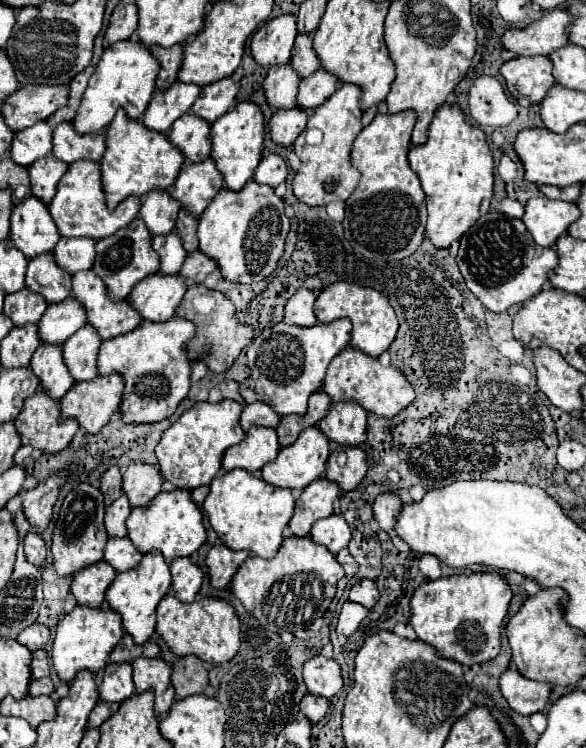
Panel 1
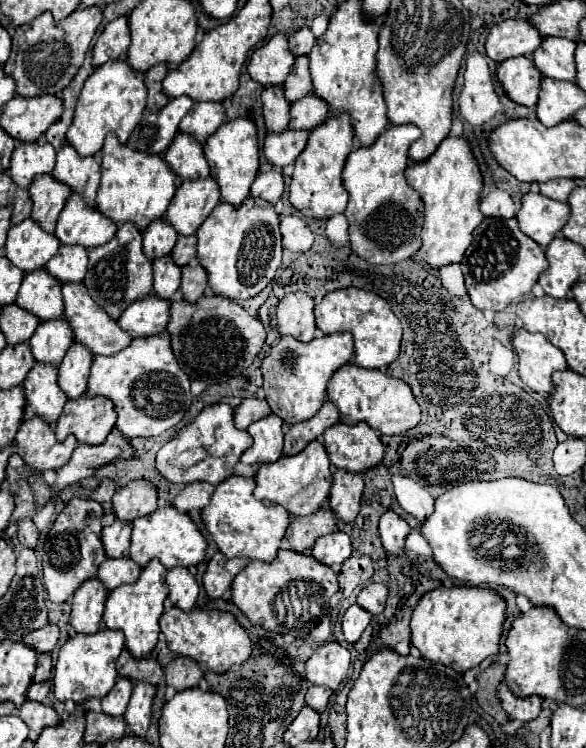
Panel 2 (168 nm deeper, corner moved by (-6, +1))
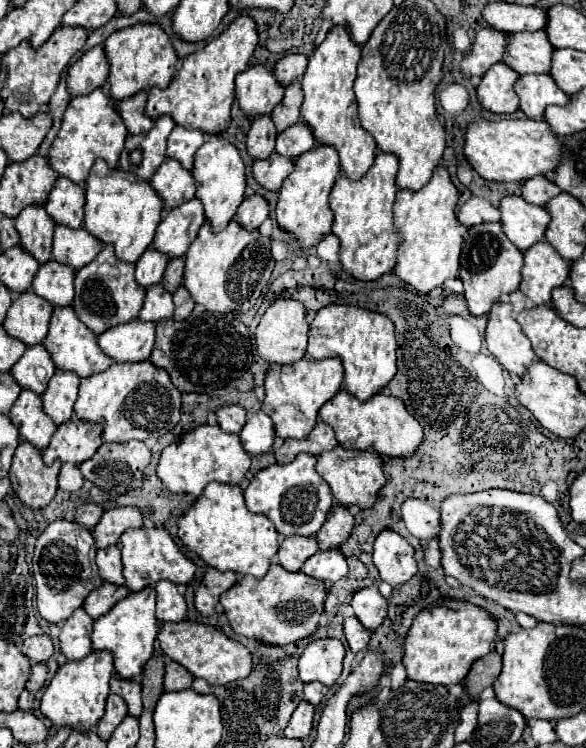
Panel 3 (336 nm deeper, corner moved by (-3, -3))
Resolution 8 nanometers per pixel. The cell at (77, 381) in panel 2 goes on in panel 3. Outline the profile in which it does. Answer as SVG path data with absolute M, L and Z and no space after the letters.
M56 372L42 394L42 408L52 418L56 426L68 422L74 416L74 402L78 394L80 378L74 376L74 372Z

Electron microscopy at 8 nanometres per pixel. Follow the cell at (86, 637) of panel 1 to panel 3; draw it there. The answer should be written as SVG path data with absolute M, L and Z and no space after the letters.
M92 652L80 662L66 662L58 668L52 682L46 686L44 696L40 700L40 712L48 718L56 728L68 726L80 732L90 732L100 718L104 716L106 698L110 694L108 682L114 672L114 662L110 652Z

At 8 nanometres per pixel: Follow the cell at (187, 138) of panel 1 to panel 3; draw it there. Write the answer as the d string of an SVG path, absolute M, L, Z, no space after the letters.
M168 158L152 176L152 188L162 198L164 208L172 210L194 198L196 184L188 170L184 170L176 160Z

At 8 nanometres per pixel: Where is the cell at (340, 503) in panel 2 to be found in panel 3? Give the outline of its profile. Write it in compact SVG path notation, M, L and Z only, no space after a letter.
M334 504L334 508L328 512L328 518L326 518L324 526L316 534L318 548L320 550L340 548L348 540L352 528L354 528L354 518L352 518L350 510Z

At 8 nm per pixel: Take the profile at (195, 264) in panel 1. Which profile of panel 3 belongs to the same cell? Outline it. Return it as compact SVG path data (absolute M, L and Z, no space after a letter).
M182 286L178 288L178 292L174 294L174 306L176 306L176 310L174 310L176 320L186 320L190 316L190 312L194 308L194 300L186 288L182 288Z

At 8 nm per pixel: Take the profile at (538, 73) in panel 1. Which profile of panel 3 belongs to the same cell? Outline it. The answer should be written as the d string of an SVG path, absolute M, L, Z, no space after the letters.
M494 64L476 86L476 98L484 110L494 114L512 114L518 110L518 96L512 90L518 74L506 64Z

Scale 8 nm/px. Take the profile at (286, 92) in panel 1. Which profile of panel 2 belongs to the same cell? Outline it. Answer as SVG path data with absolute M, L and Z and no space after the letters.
M283 86L265 88L261 94L261 102L263 102L263 116L265 116L267 130L269 132L285 130L291 104L287 104L287 98L283 96Z

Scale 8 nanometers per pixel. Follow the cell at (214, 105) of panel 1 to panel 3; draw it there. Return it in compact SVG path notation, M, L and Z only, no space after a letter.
M176 126L172 130L172 134L168 136L166 154L168 154L168 158L178 160L182 164L182 168L190 170L192 162L194 162L194 154L204 144L204 138L206 136L198 130L186 130L186 128Z

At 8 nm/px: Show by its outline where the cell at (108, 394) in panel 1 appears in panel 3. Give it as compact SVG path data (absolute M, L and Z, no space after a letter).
M70 420L62 424L50 440L50 446L44 450L42 460L44 464L52 464L60 460L62 464L82 464L94 456L98 446L102 444L100 438L100 424L84 422L84 420Z

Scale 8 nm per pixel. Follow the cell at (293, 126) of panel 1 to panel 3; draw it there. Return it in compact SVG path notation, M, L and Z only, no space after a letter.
M272 154L268 160L256 160L252 164L252 178L266 190L278 192L282 188L282 182L292 172L294 162L290 158L284 158L280 154Z

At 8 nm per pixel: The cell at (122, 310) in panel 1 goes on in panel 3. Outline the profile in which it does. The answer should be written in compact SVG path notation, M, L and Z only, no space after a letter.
M54 308L54 314L50 318L50 328L48 328L48 334L46 334L42 346L50 352L52 362L54 362L54 366L58 370L74 372L80 378L88 378L88 376L100 374L100 372L104 372L112 364L112 360L104 352L100 352L100 348L96 344L96 334L90 332L76 318L72 308Z

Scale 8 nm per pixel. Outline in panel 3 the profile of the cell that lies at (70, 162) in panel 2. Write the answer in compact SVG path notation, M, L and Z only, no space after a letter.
M58 178L48 196L46 212L56 226L66 226L72 230L82 228L84 188L74 182L68 182L68 178Z

